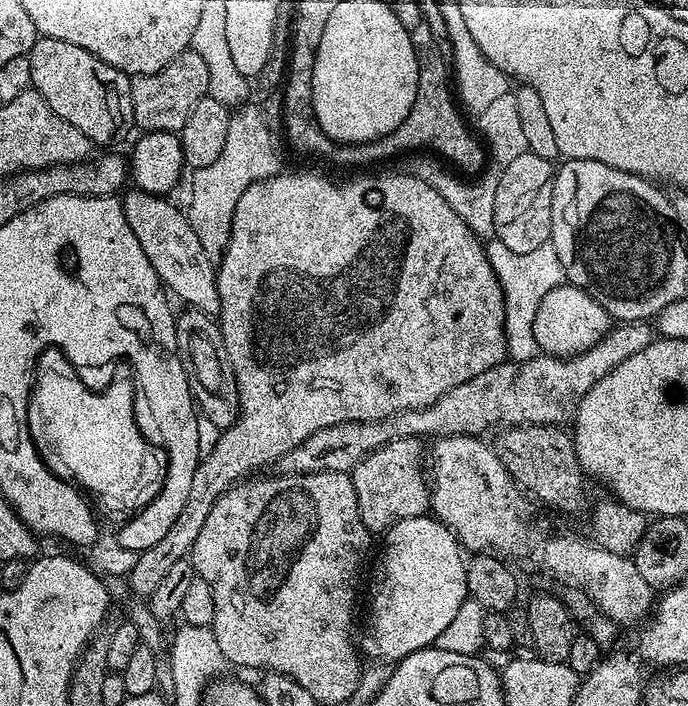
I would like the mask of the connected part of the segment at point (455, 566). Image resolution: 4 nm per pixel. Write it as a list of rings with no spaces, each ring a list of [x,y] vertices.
[[[431,514],[402,518],[383,533],[382,540],[384,549],[380,552],[380,564],[384,567],[384,577],[376,584],[376,593],[372,596],[372,613],[368,616],[368,629],[364,637],[358,640],[358,648],[365,657],[377,656],[380,660],[399,662],[418,650],[433,647],[438,634],[450,626],[462,602],[469,599],[466,556],[453,532]]]

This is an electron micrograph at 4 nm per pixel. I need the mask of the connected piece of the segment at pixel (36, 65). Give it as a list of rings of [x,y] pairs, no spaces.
[[[40,36],[34,42],[34,46],[27,55],[30,62],[31,87],[44,99],[70,126],[75,126],[86,134],[86,138],[92,141],[93,145],[100,144],[120,144],[128,136],[128,131],[133,131],[132,122],[132,103],[130,102],[130,86],[132,81],[126,73],[102,62],[90,50],[82,50],[82,46],[74,46],[74,42],[62,42],[62,38],[50,38],[49,36]]]

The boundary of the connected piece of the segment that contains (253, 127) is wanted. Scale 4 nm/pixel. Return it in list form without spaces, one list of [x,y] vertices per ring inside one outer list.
[[[252,105],[239,107],[229,117],[226,146],[222,148],[218,161],[191,173],[190,200],[186,215],[202,243],[202,250],[213,262],[219,261],[224,255],[232,232],[233,211],[237,208],[239,198],[242,198],[250,185],[260,180],[269,180],[282,170],[280,150],[270,126],[261,110]]]

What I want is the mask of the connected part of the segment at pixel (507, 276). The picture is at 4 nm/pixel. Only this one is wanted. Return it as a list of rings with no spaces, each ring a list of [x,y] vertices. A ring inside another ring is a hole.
[[[491,239],[487,241],[486,251],[488,261],[500,280],[504,291],[506,319],[504,333],[508,356],[513,361],[533,360],[541,355],[538,342],[534,338],[534,314],[538,314],[538,306],[542,306],[542,298],[550,294],[559,284],[565,283],[566,277],[562,270],[562,261],[558,258],[558,250],[554,250],[551,242],[538,246],[538,250],[530,250],[530,254],[514,254],[502,241]]]

